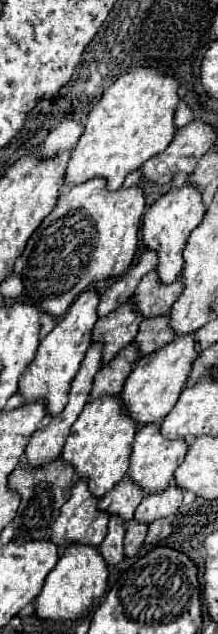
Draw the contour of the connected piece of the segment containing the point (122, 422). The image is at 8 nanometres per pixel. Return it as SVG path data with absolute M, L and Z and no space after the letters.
M103 397L93 403L87 403L71 435L61 451L61 459L69 463L79 479L85 479L93 497L101 499L111 487L115 487L127 475L127 463L131 455L131 443L137 431L137 423L125 415L123 403L119 397Z

